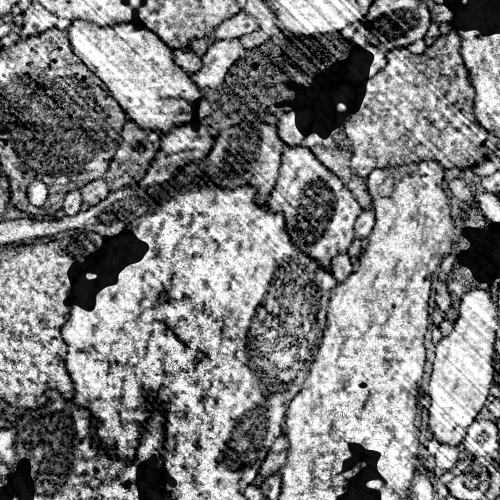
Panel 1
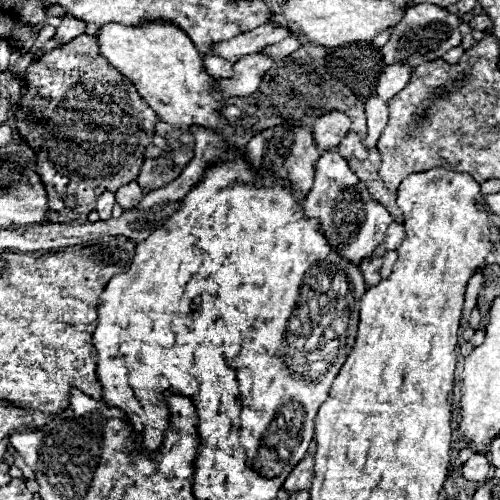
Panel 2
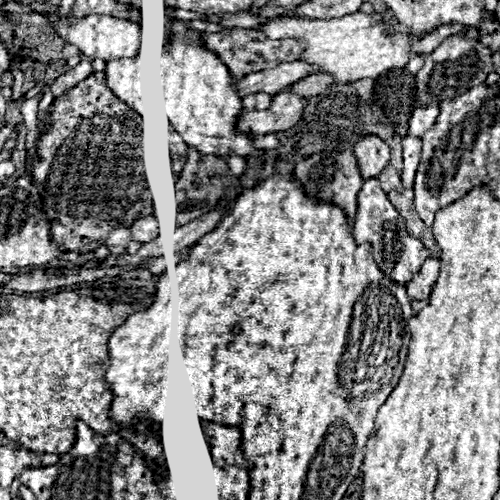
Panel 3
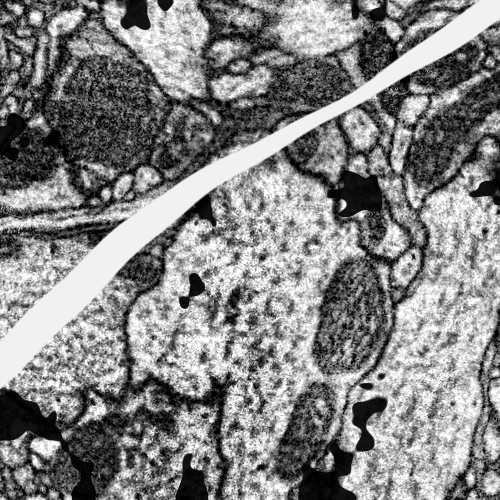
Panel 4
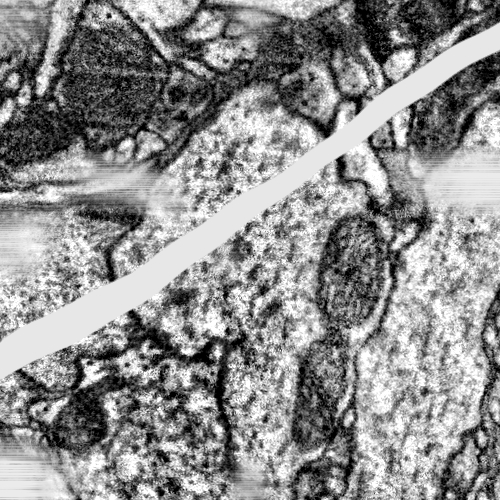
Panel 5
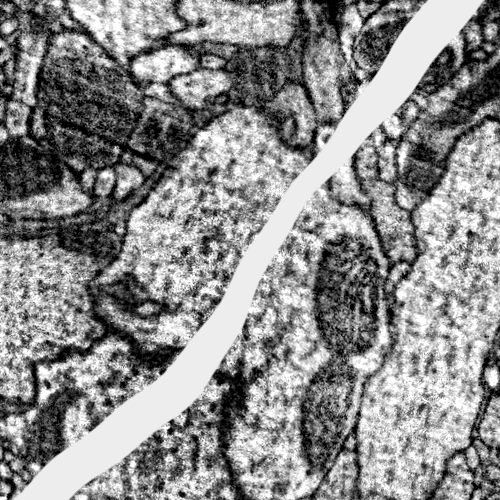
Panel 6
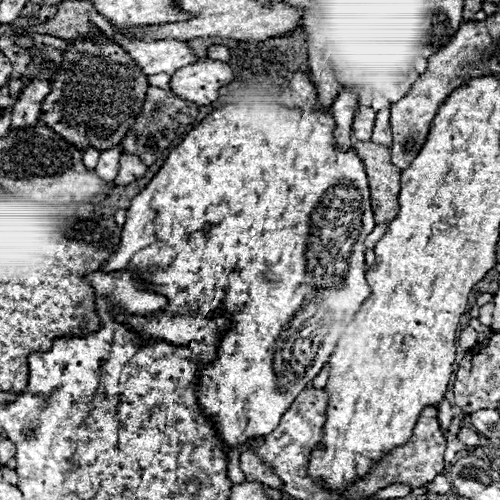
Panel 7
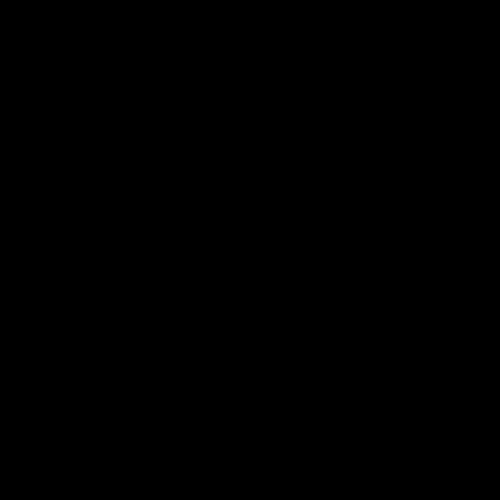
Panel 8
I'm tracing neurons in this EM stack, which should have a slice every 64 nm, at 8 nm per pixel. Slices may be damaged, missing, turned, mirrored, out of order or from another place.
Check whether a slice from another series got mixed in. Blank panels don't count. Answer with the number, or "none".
none

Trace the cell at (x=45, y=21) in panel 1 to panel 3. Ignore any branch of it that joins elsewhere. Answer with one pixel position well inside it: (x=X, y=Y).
(x=61, y=86)

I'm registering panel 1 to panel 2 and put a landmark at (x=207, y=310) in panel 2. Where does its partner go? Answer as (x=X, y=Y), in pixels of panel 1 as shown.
(x=177, y=302)

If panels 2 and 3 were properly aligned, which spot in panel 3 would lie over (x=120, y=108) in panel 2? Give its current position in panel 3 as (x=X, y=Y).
(x=131, y=146)

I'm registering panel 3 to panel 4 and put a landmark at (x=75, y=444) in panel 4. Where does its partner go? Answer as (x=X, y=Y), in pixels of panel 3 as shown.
(x=66, y=475)

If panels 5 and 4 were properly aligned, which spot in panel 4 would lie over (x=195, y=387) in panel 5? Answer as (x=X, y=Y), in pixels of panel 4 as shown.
(x=197, y=424)

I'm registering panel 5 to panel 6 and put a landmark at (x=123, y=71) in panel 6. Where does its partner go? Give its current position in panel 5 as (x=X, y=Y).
(x=150, y=41)

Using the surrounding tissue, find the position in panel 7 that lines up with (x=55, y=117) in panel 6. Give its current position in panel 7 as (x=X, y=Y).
(x=64, y=104)

